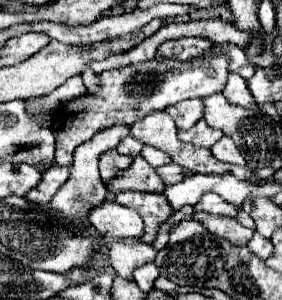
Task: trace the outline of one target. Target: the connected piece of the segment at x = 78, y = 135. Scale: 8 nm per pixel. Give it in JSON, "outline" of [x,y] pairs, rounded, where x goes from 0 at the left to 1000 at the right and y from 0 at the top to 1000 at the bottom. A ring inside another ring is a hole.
{"outline":[[[794,187],[752,193],[745,207],[709,193],[688,193],[674,207],[631,207],[631,200],[532,200],[475,220],[440,220],[411,233],[376,233],[355,247],[355,313],[298,313],[291,327],[270,327],[234,360],[220,360],[199,387],[262,387],[241,413],[199,433],[199,547],[206,553],[248,553],[262,500],[333,460],[355,433],[376,433],[383,420],[404,420],[411,407],[440,407],[468,420],[482,400],[511,393],[532,373],[589,367],[596,353],[660,333],[674,320],[730,327],[745,313],[773,313],[794,300],[809,260],[809,200]]]}

